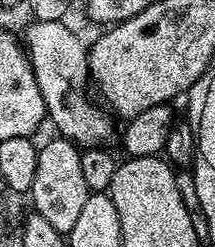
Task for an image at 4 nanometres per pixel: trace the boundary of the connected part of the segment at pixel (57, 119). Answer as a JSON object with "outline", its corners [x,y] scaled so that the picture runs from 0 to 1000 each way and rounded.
{"outline":[[[153,85],[140,97],[107,138],[107,186],[135,215],[163,328],[181,328],[181,377],[200,377],[223,494],[265,510],[270,551],[321,563],[381,603],[502,583],[535,482],[502,445],[433,433],[395,372],[395,336],[405,352],[419,332],[405,174],[316,109],[316,89]]]}

